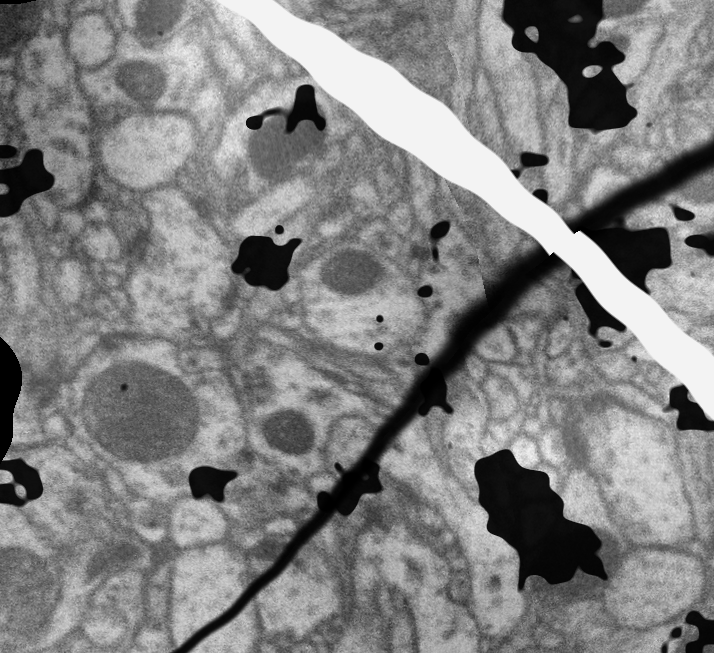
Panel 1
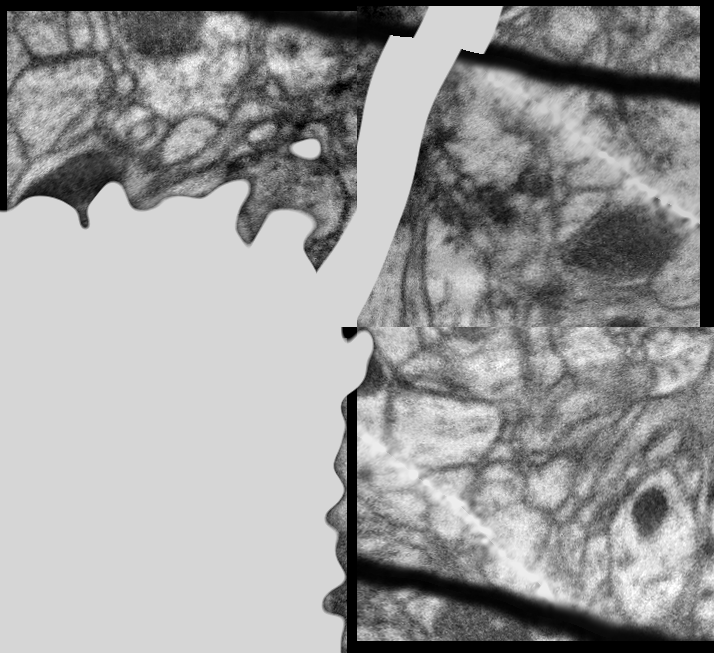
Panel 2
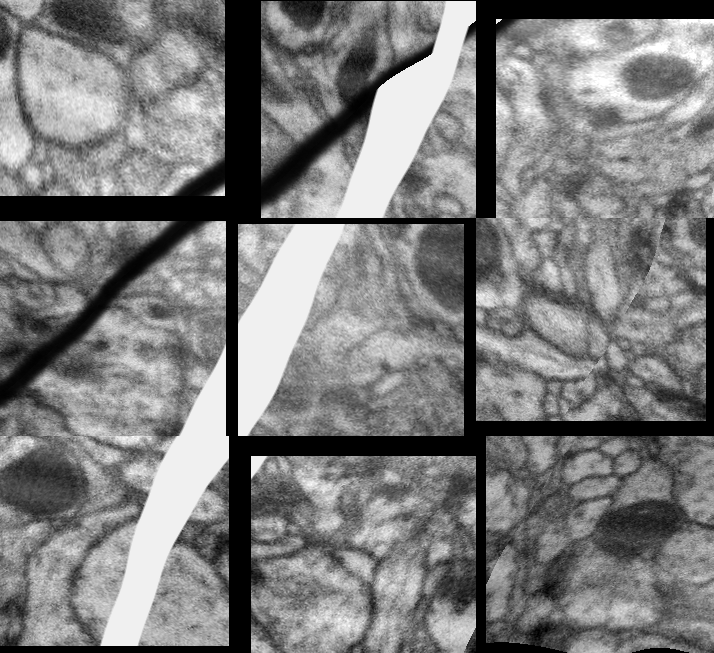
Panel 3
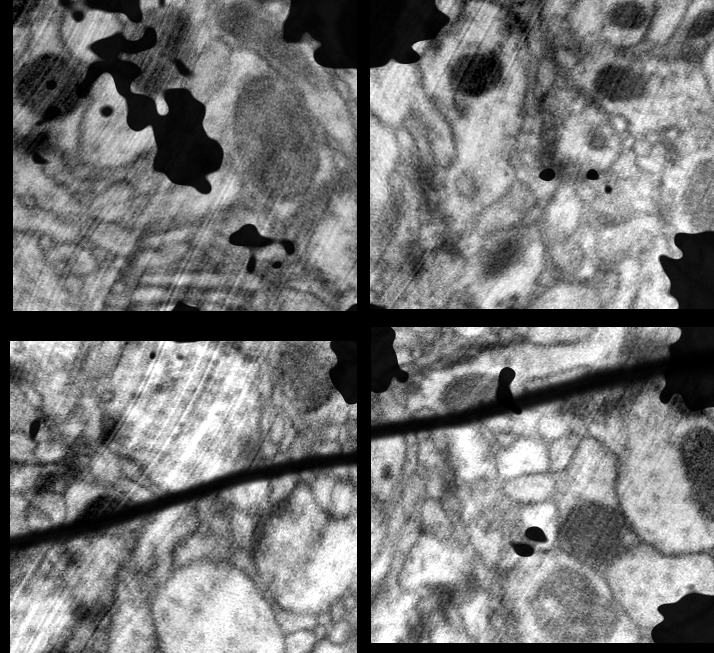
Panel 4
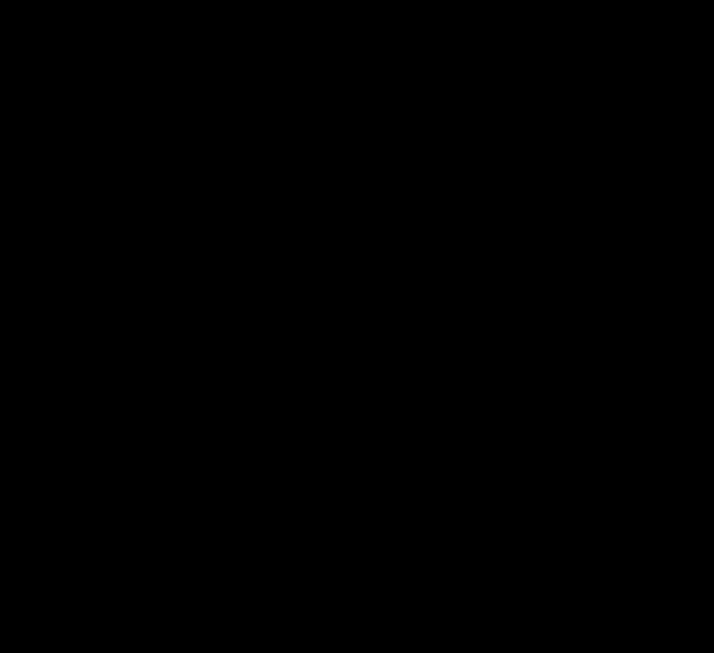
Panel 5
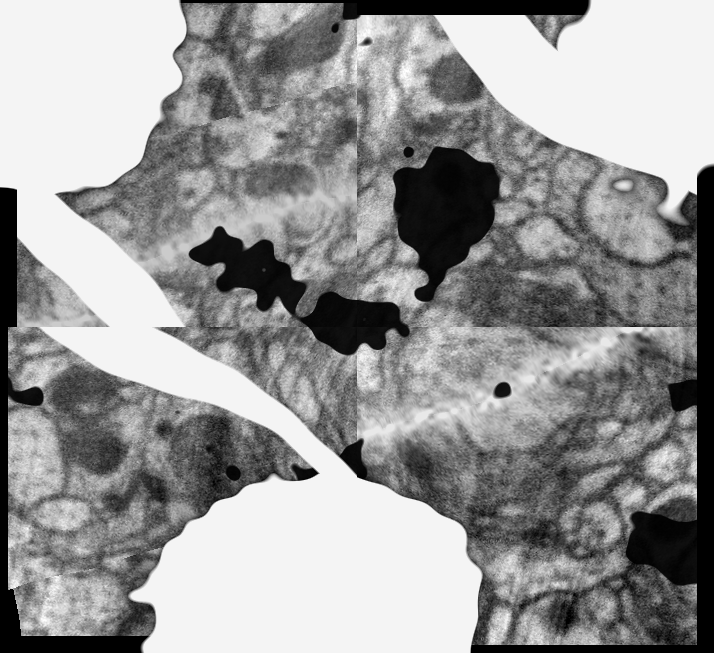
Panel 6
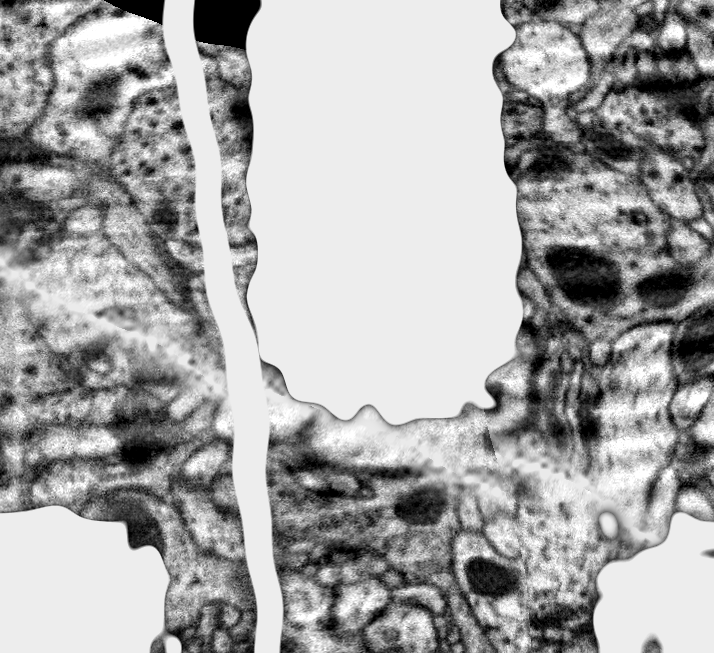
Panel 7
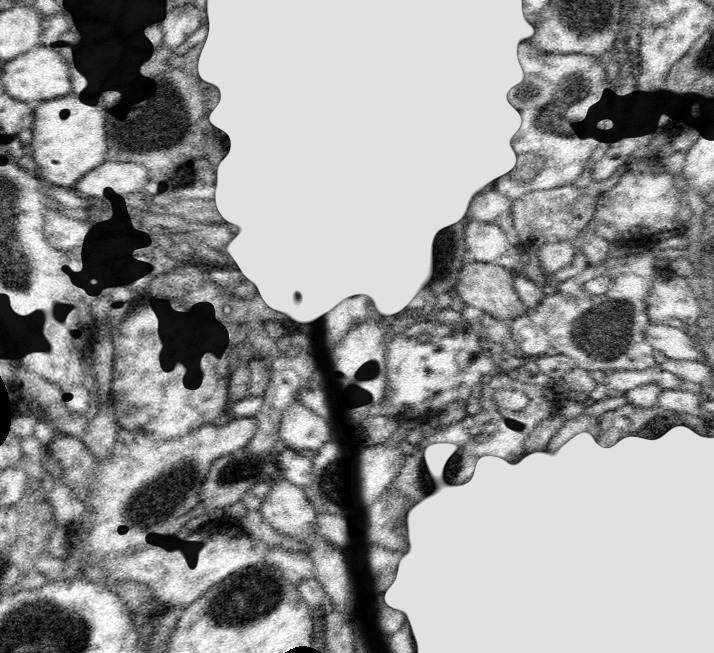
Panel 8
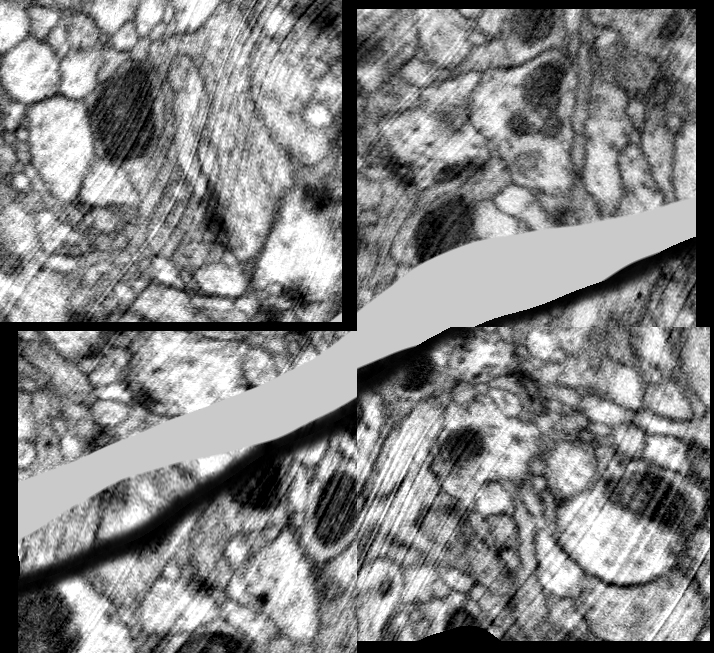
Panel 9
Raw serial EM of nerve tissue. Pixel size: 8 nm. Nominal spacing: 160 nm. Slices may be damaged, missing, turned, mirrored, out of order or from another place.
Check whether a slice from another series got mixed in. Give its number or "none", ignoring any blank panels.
7

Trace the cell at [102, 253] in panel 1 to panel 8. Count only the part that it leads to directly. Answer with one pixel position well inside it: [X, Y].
[115, 179]

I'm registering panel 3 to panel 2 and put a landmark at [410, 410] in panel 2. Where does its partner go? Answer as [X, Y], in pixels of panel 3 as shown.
[43, 55]

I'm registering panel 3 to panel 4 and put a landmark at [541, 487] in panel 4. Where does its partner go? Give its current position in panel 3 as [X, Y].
[595, 492]

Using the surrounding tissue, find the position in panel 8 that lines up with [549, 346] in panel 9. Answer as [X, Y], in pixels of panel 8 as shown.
[542, 342]

